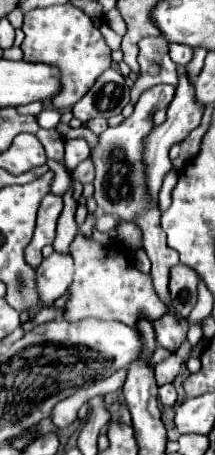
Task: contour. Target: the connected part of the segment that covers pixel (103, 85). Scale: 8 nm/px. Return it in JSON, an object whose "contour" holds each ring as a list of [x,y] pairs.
{"contour":[[[108,69],[100,75],[94,87],[72,107],[72,113],[82,123],[88,123],[94,117],[110,119],[120,115],[126,103],[130,101],[130,89],[120,71]]]}

